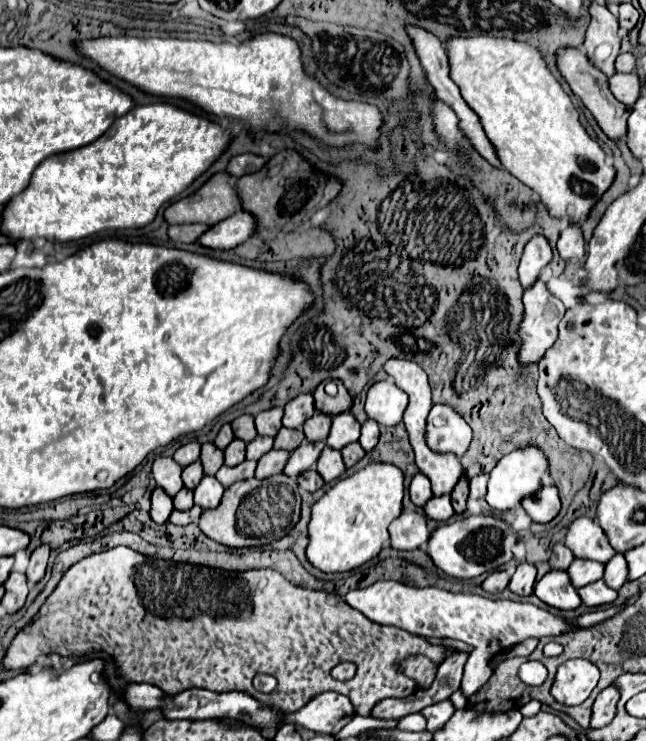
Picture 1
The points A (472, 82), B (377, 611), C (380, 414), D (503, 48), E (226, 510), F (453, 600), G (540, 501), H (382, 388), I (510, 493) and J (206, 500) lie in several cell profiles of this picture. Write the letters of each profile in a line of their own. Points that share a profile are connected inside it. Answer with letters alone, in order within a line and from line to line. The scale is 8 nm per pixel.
A D
B F
C H
E
G
I
J

